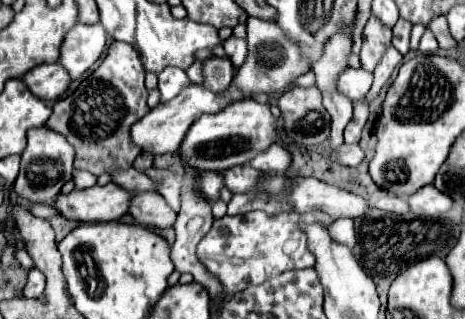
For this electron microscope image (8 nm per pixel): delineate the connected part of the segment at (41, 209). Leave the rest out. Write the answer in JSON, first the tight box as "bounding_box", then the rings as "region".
{"bounding_box":[29,204,59,219],"region":[[[31,204],[29,210],[35,216],[44,219],[50,219],[59,214],[53,207],[45,204]]]}

